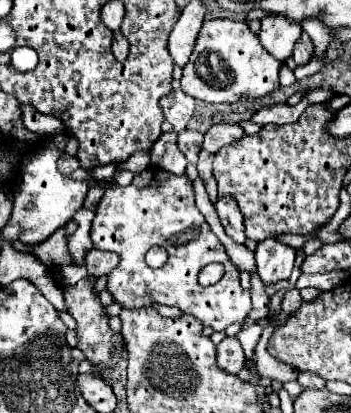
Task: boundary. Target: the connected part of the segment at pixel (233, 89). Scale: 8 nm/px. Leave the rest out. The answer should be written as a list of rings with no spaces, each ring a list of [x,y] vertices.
[[[214,19],[202,25],[196,47],[190,55],[188,65],[184,67],[184,75],[180,81],[182,91],[194,99],[202,99],[208,103],[232,103],[248,97],[260,99],[276,91],[280,87],[280,67],[282,61],[276,61],[262,49],[258,35],[252,33],[244,21]]]

